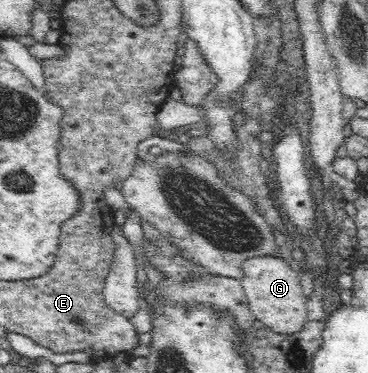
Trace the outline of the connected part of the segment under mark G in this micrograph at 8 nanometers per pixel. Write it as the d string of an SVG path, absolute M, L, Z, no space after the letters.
M260 256L244 259L240 263L242 277L239 282L247 302L248 310L258 321L262 321L274 333L286 334L300 331L308 316L305 296L300 286L300 277L290 264L278 256Z

